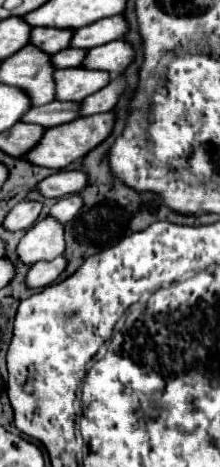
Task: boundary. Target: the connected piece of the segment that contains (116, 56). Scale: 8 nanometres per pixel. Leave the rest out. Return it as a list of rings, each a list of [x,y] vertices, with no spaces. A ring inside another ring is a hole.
[[[115,40],[97,48],[91,48],[83,66],[91,70],[107,70],[111,74],[123,74],[135,60],[135,50],[125,40]]]

